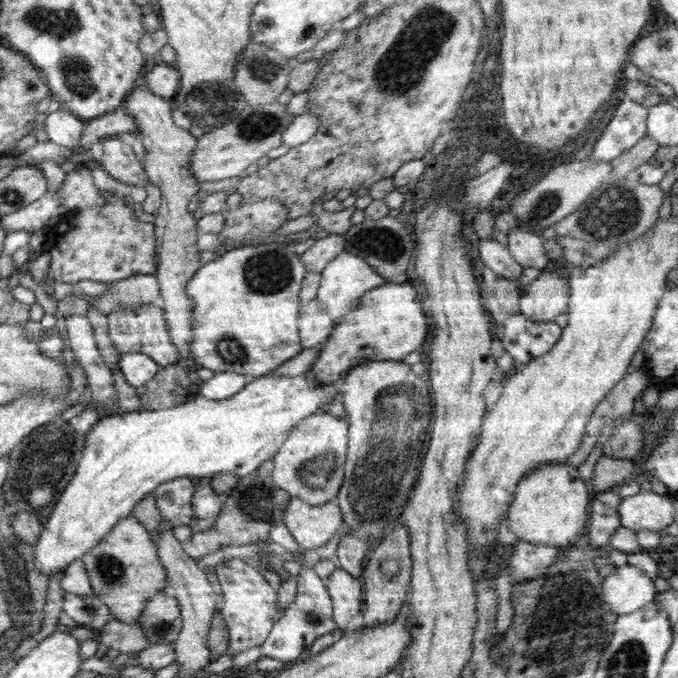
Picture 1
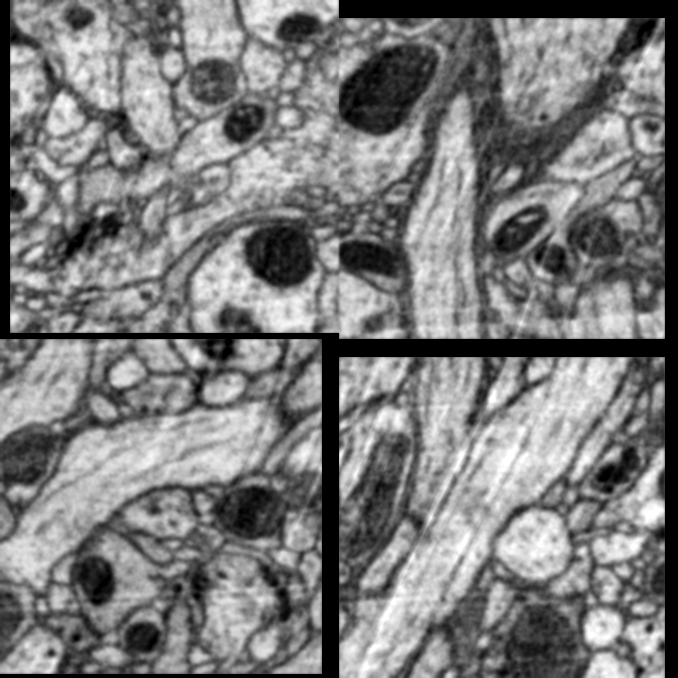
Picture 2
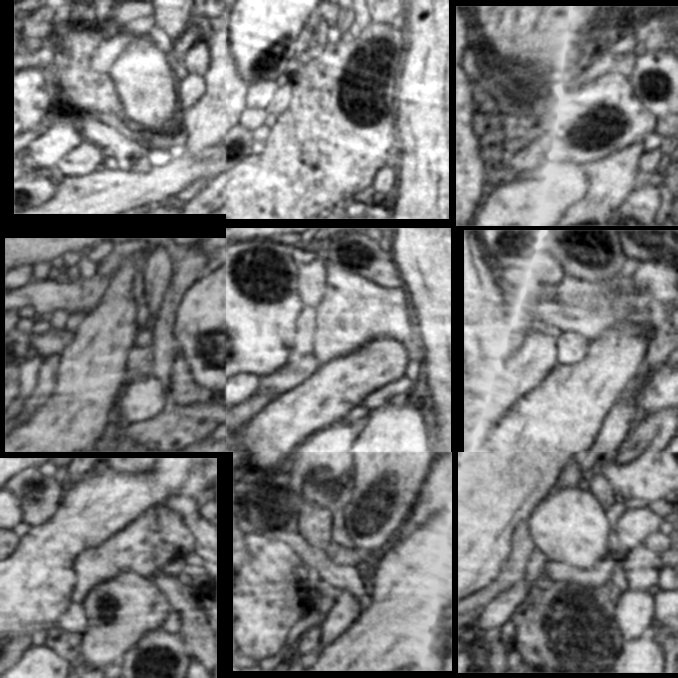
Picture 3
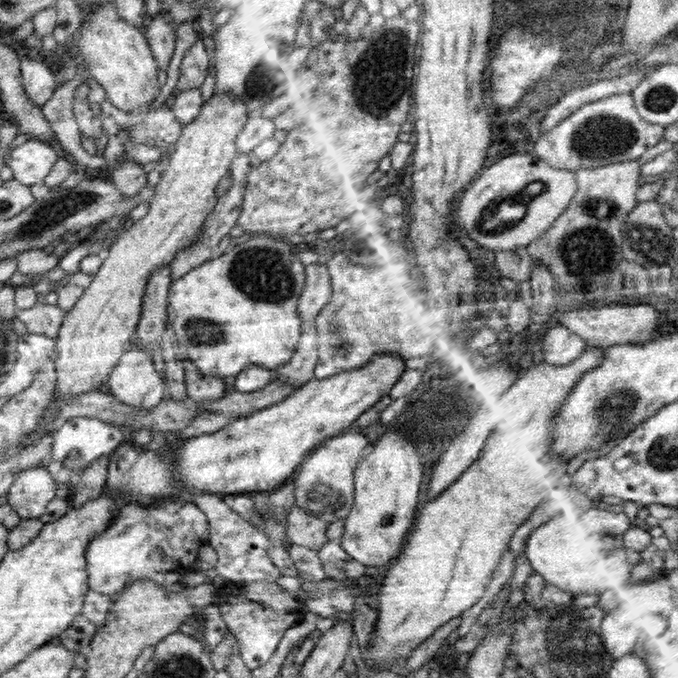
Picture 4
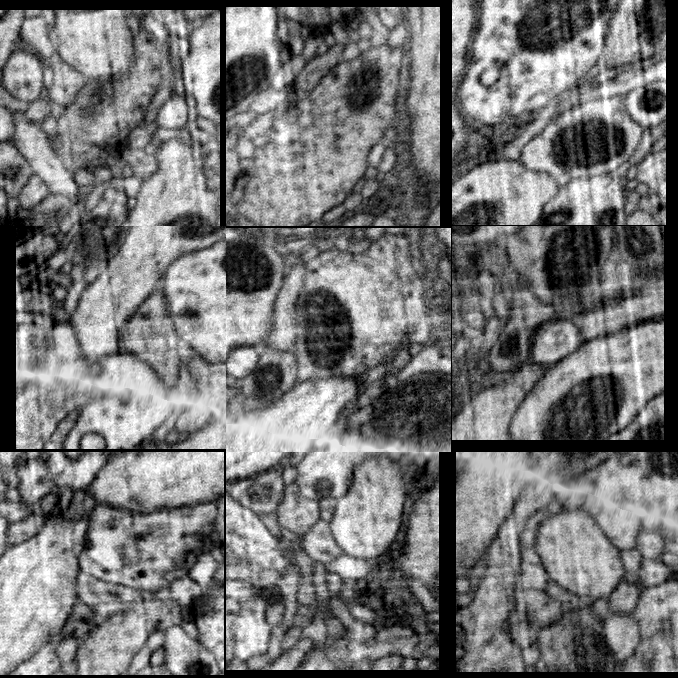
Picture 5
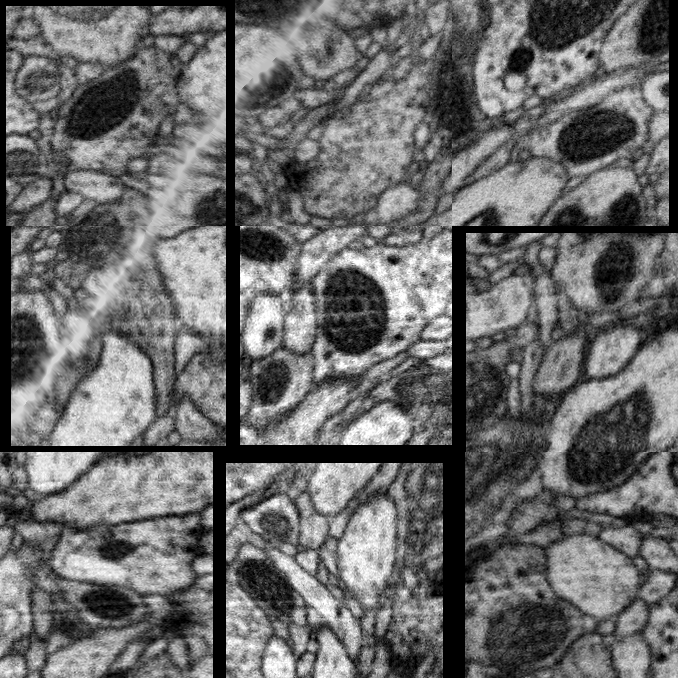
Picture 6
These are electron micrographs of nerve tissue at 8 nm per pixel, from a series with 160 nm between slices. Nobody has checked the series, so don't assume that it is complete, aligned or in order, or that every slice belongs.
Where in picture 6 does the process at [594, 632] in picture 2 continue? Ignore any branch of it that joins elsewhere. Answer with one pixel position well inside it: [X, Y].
[631, 655]

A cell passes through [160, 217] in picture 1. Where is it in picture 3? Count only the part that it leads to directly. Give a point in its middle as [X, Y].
[144, 80]

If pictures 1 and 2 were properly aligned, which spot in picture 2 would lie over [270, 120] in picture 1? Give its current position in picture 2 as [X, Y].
[270, 102]

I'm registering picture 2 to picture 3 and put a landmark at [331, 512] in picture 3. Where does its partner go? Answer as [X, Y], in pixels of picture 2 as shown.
[312, 518]

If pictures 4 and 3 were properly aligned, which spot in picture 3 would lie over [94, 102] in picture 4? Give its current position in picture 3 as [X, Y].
[99, 97]

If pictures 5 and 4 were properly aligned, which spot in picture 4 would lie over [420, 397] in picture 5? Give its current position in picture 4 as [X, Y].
[432, 404]

